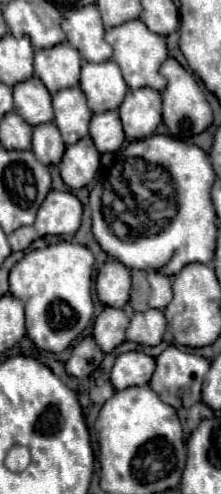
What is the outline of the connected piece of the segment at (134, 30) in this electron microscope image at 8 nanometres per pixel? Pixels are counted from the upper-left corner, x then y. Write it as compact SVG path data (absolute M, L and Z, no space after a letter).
M135 19L135 21L127 21L125 25L107 29L105 41L113 47L113 61L121 67L123 79L129 85L129 89L141 89L141 87L151 87L157 91L165 89L165 77L159 75L159 67L169 57L165 37L151 33L143 21Z

